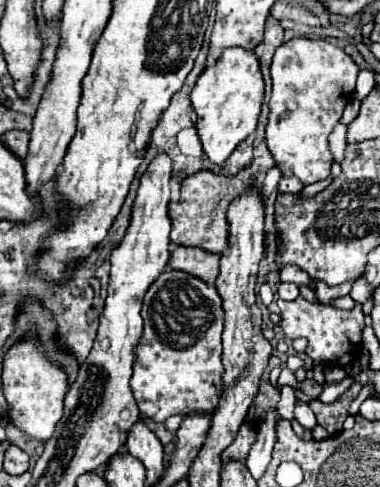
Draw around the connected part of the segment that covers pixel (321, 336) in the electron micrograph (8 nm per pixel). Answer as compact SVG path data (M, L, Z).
M298 297L296 301L282 301L278 299L280 307L280 327L286 337L306 337L308 347L306 355L310 355L314 361L322 363L332 363L336 367L346 367L350 365L360 349L362 349L362 329L364 329L364 315L362 315L362 305L356 303L352 311L344 309L334 309L330 305L320 305L320 303L310 303L304 297Z

